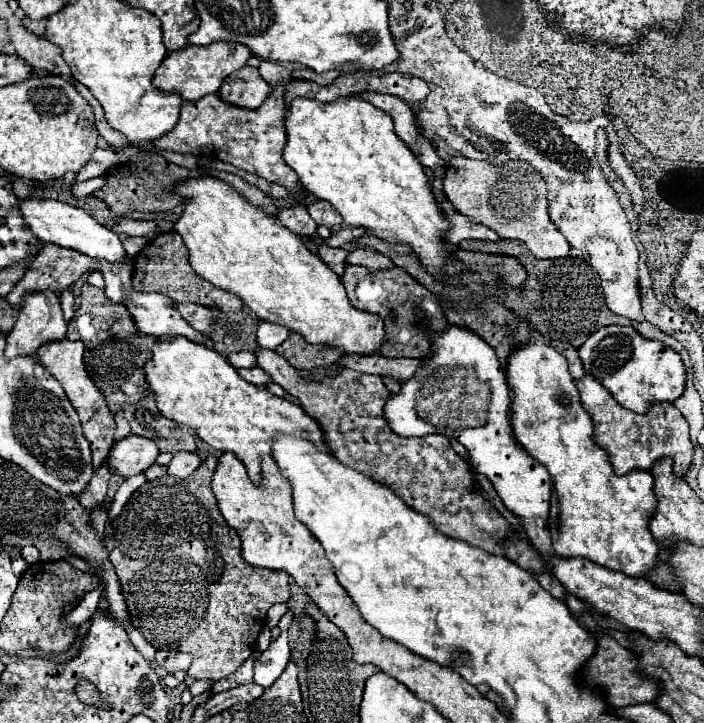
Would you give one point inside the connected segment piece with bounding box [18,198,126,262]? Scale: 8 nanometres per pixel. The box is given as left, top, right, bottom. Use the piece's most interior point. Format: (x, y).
(53, 221)

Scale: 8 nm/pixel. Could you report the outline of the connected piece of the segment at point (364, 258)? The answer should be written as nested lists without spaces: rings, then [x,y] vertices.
[[[356,248],[348,254],[346,258],[350,264],[362,264],[362,266],[368,266],[368,268],[392,268],[392,260],[376,250],[370,250],[370,248]]]

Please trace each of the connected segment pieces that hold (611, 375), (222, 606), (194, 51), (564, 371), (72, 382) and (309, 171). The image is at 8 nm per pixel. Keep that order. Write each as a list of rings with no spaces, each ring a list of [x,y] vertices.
[[[604,326],[580,348],[584,370],[592,374],[624,408],[646,414],[656,402],[674,402],[686,390],[682,358],[666,344],[640,336],[632,326]]]
[[[208,456],[198,470],[182,480],[162,476],[140,486],[116,518],[114,548],[110,562],[122,584],[126,604],[130,606],[132,624],[156,650],[182,650],[194,656],[188,676],[222,680],[234,674],[240,664],[254,654],[256,640],[266,626],[266,612],[276,602],[288,602],[290,584],[282,570],[254,568],[242,558],[242,542],[218,510],[210,490],[218,460]]]
[[[212,42],[208,46],[190,44],[164,58],[160,68],[156,70],[154,84],[160,86],[160,90],[178,92],[184,100],[198,100],[204,94],[218,92],[218,86],[222,86],[224,78],[238,72],[244,64],[248,64],[252,56],[254,56],[252,50],[238,42]]]
[[[534,328],[530,342],[510,356],[508,386],[514,390],[514,436],[552,478],[550,534],[556,554],[588,558],[628,576],[648,576],[658,566],[658,544],[650,534],[650,518],[658,506],[652,474],[644,470],[634,470],[626,478],[614,474],[608,452],[594,442],[594,422],[580,404],[566,358]]]
[[[68,338],[52,340],[52,342],[46,342],[44,346],[40,346],[40,350],[36,354],[38,354],[40,362],[44,362],[44,368],[60,382],[60,386],[64,388],[64,392],[70,398],[70,402],[76,406],[76,412],[78,412],[82,428],[84,428],[84,436],[92,444],[94,470],[98,470],[104,464],[104,460],[108,458],[110,446],[114,444],[116,422],[114,422],[114,416],[110,414],[110,410],[106,406],[104,396],[94,386],[94,382],[90,380],[90,376],[86,372],[86,366],[84,366],[84,344],[80,340],[72,342]]]
[[[358,96],[334,104],[296,98],[286,112],[286,134],[286,164],[298,174],[302,186],[330,202],[346,224],[362,226],[388,244],[410,246],[438,280],[466,272],[464,264],[446,248],[450,220],[432,194],[424,166],[396,136],[388,114]]]

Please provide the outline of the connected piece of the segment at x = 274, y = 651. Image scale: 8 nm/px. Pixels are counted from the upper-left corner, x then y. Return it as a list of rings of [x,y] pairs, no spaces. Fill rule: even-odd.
[[[287,611],[281,618],[278,627],[281,630],[278,638],[270,640],[268,650],[264,650],[260,654],[260,658],[256,660],[254,666],[254,682],[268,688],[272,686],[278,676],[284,672],[288,660],[290,660],[290,646],[288,646],[288,628],[293,620],[291,611]]]

